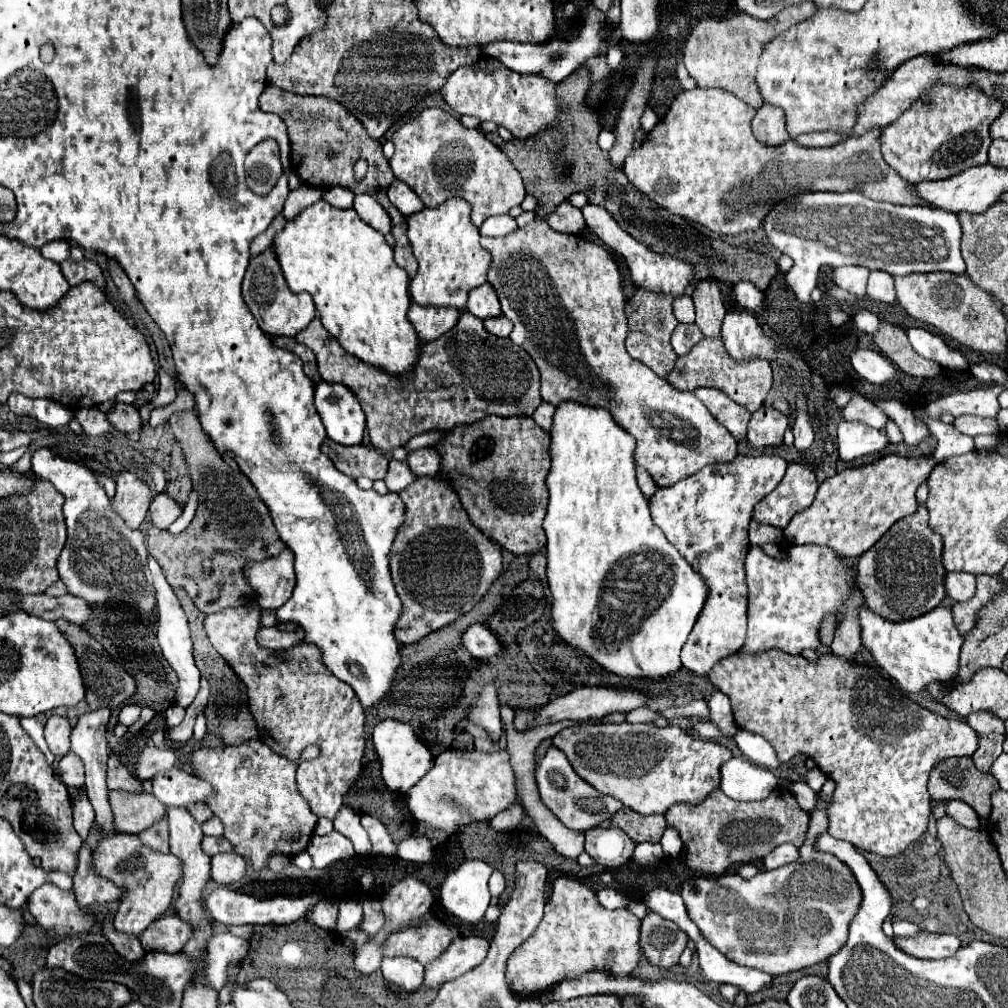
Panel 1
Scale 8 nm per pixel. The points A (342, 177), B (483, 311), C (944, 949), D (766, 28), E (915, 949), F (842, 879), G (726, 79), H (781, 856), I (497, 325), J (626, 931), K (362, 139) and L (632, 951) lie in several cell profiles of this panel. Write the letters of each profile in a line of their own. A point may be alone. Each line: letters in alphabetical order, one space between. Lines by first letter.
A K
B
C E
D G
F
H
I
J L

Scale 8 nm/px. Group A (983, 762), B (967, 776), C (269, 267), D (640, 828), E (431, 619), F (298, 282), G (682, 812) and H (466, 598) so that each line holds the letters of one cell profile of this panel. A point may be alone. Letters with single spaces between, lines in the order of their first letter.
A
B
C
D
E H
F
G

